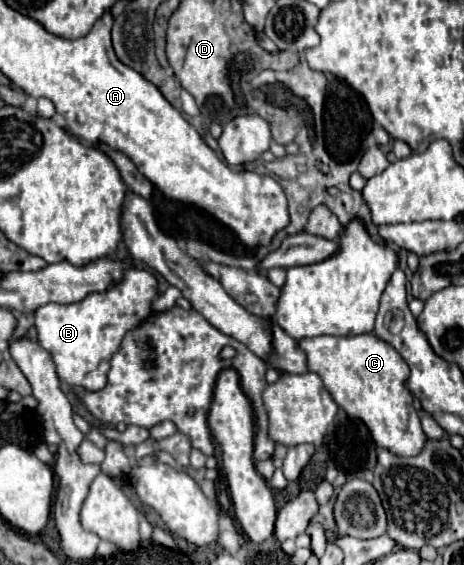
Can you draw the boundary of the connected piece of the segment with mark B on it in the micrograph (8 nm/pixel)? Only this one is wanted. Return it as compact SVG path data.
M132 268L114 288L94 292L78 304L46 304L38 308L34 312L38 342L52 354L60 382L70 388L84 388L86 392L102 390L106 386L112 354L120 350L124 336L152 314L156 292L156 278L148 270Z

